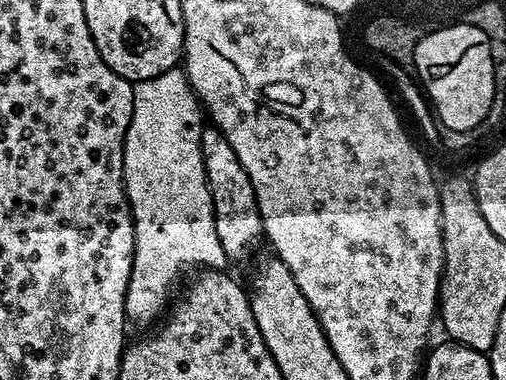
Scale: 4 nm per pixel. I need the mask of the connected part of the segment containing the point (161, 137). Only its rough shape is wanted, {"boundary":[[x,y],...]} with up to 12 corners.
{"boundary":[[180,68],[135,83],[124,313],[155,323],[187,266],[226,259]]}

